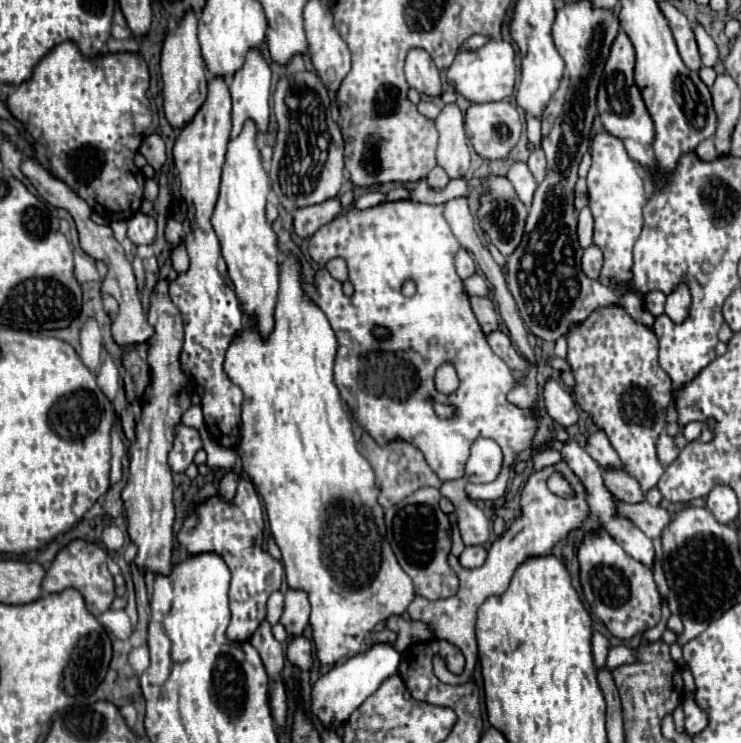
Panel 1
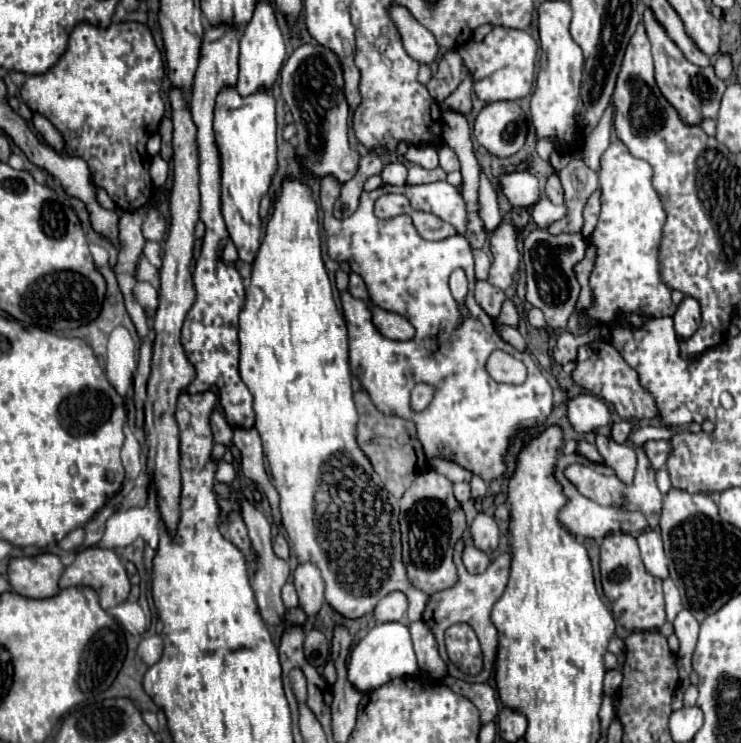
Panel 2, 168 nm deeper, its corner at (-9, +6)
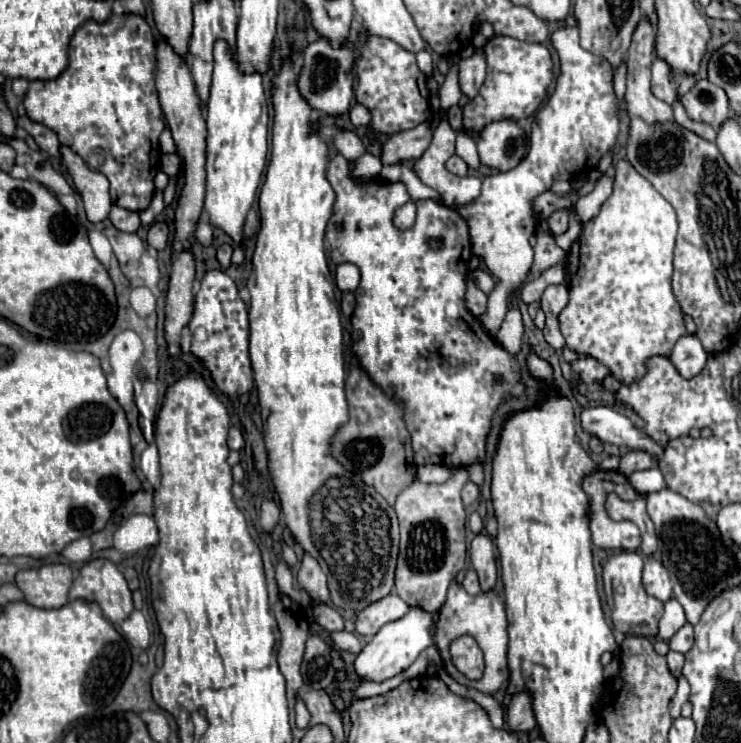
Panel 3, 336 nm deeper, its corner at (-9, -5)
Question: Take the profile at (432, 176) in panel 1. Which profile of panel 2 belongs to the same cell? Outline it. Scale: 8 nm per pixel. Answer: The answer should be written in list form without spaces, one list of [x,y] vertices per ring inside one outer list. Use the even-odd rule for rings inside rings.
[[[442,144],[438,148],[438,156],[440,156],[440,166],[446,170],[446,172],[454,172],[454,170],[460,170],[460,162],[454,154],[454,150],[446,144]]]

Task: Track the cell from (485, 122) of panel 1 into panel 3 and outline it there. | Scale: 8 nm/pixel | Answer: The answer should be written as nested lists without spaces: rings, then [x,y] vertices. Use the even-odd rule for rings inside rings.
[[[512,119],[492,121],[480,131],[476,145],[482,165],[498,171],[514,169],[526,155],[524,131]]]

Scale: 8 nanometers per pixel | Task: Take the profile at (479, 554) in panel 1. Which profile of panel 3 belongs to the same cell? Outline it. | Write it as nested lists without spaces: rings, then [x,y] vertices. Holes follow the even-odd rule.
[[[468,569],[468,571],[466,571],[466,577],[464,577],[462,585],[464,585],[464,589],[466,589],[468,593],[472,593],[472,595],[476,595],[476,593],[482,591],[482,589],[480,589],[480,583],[478,583],[478,575],[476,575],[474,569]]]

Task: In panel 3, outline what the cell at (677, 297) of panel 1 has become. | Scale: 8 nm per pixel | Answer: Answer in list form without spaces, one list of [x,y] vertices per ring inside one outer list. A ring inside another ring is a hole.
[[[690,333],[682,335],[676,341],[676,345],[672,349],[672,355],[670,355],[674,367],[686,379],[690,379],[690,377],[694,377],[702,371],[702,367],[706,363],[706,357],[708,357],[708,353],[702,349],[700,339],[696,335],[690,335]]]

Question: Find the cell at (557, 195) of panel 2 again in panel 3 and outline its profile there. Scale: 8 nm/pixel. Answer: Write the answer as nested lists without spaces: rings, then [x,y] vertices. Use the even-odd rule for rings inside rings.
[[[556,209],[556,211],[548,217],[548,225],[550,225],[550,231],[552,231],[554,235],[566,231],[566,227],[568,227],[568,211]]]

